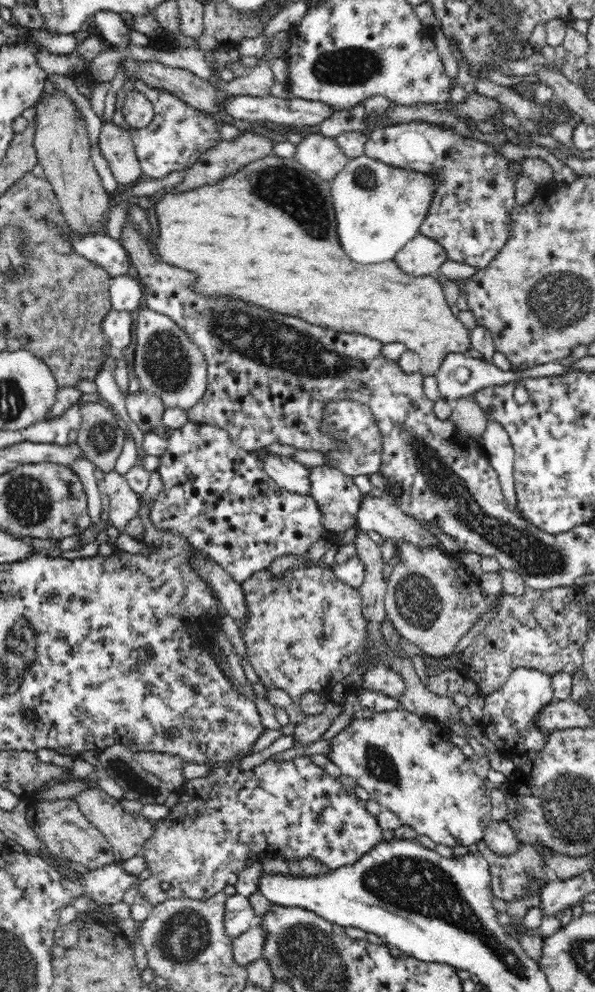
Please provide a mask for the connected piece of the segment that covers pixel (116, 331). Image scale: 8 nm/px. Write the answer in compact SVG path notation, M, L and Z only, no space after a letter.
M109 310L102 319L100 330L114 352L132 344L132 318L130 311Z

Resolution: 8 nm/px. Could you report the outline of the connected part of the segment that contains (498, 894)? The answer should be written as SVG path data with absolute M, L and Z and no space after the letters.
M483 840L476 843L478 853L480 853L487 861L489 870L491 871L491 889L493 897L502 899L506 903L517 899L524 899L529 895L534 895L542 883L551 882L553 875L544 866L544 860L540 857L540 853L530 845L530 843L522 843L519 847L508 856L500 856L491 851Z

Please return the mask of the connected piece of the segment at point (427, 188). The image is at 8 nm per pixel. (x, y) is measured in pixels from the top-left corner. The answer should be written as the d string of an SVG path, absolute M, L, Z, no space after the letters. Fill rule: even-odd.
M366 155L349 159L346 166L336 175L331 184L331 196L337 220L338 240L344 252L360 264L378 264L393 260L395 254L419 234L420 225L426 218L430 204L434 200L437 176L422 174L415 170L388 166Z

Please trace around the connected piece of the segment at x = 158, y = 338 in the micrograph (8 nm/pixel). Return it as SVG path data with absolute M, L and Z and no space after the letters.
M154 310L139 311L134 326L134 372L140 388L156 395L164 409L192 409L204 397L208 386L207 362L202 351L172 318Z

